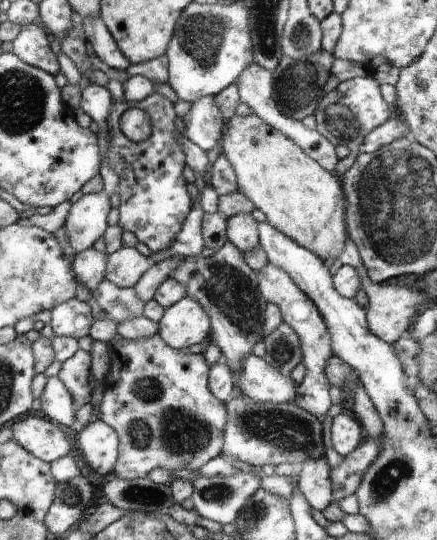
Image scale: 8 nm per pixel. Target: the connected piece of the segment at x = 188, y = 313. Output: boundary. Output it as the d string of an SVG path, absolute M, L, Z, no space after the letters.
M186 296L176 304L165 309L161 320L158 322L158 334L166 341L166 344L173 349L189 349L194 344L204 344L210 341L211 326L206 312L198 302Z

